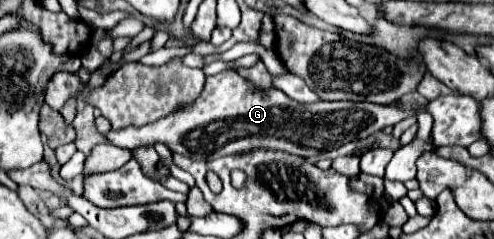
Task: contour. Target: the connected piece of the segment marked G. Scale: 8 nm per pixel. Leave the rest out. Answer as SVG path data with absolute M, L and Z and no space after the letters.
M225 70L209 76L201 96L185 110L173 112L167 118L141 128L129 126L123 130L111 130L105 136L111 144L129 150L139 148L141 144L151 146L161 142L173 154L177 152L195 160L215 160L261 148L309 158L347 142L367 138L383 126L395 126L409 116L415 116L415 110L399 110L395 106L377 106L371 102L301 104L277 88L257 92L255 86L241 78L235 70Z

